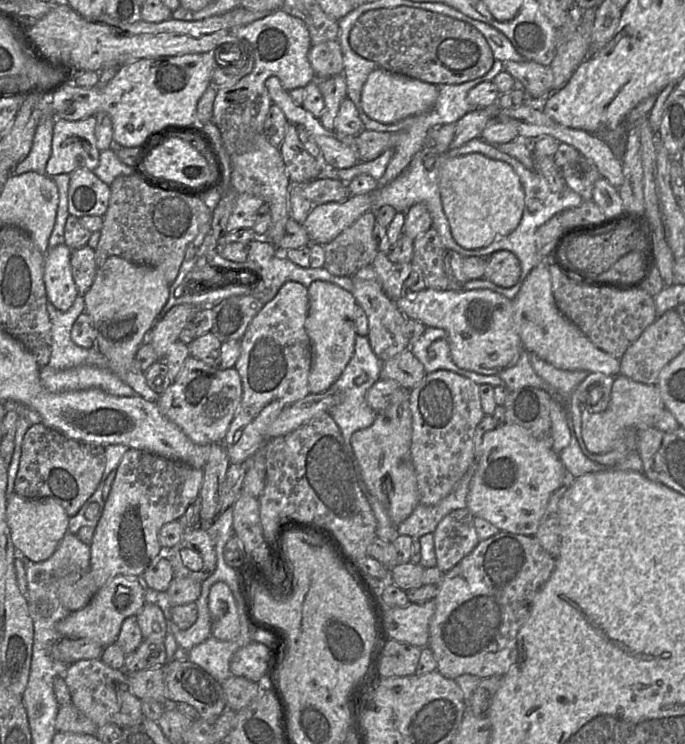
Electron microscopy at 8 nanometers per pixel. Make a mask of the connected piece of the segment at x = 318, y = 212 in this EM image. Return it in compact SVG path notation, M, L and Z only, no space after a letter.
M370 194L351 195L343 202L314 205L302 225L310 243L325 245L369 211L373 211Z

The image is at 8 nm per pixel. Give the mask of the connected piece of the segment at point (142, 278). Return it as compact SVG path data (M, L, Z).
M110 256L97 270L95 280L83 295L85 313L89 315L96 331L95 348L111 363L124 369L130 369L140 345L145 342L148 333L155 324L155 319L162 311L169 298L170 283L163 272L153 266L129 262L118 256Z

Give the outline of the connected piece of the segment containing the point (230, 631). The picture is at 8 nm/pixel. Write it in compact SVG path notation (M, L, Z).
M216 582L210 589L208 608L211 616L211 636L234 640L240 631L239 611L235 597L224 582Z

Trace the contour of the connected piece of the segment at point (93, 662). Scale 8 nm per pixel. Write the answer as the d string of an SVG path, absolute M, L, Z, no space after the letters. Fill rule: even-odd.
M100 659L79 660L68 666L64 681L72 703L97 727L108 723L129 727L139 724L144 718L141 700L131 693L124 669L113 669Z

